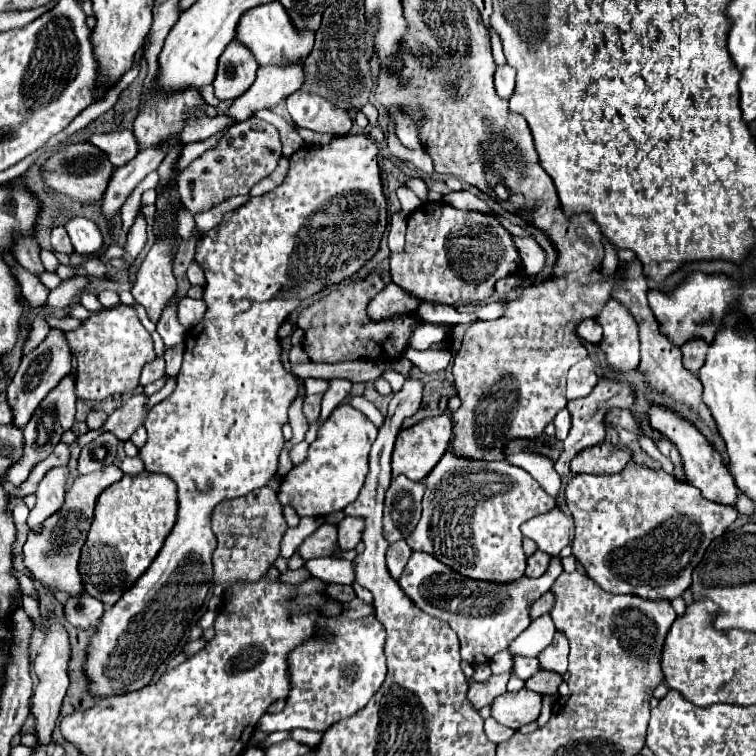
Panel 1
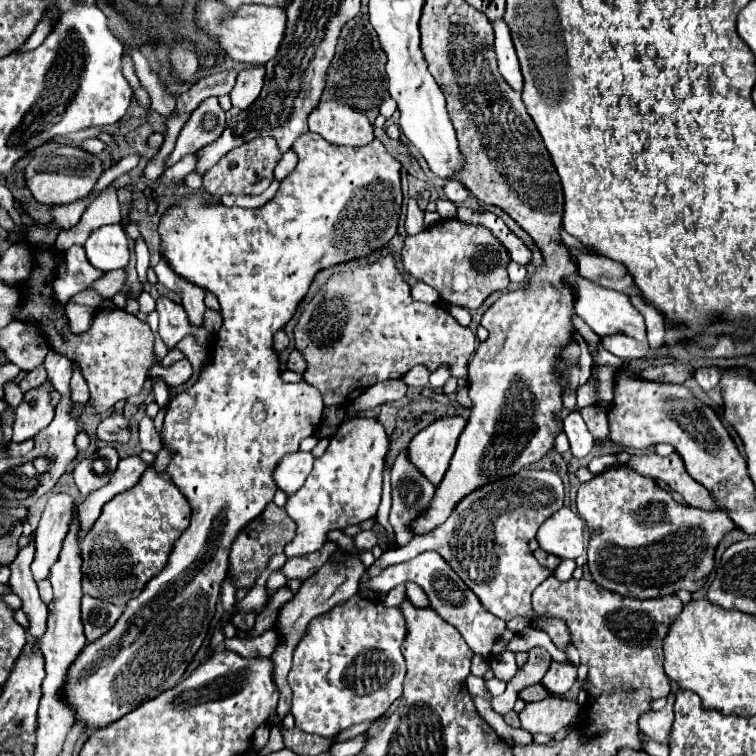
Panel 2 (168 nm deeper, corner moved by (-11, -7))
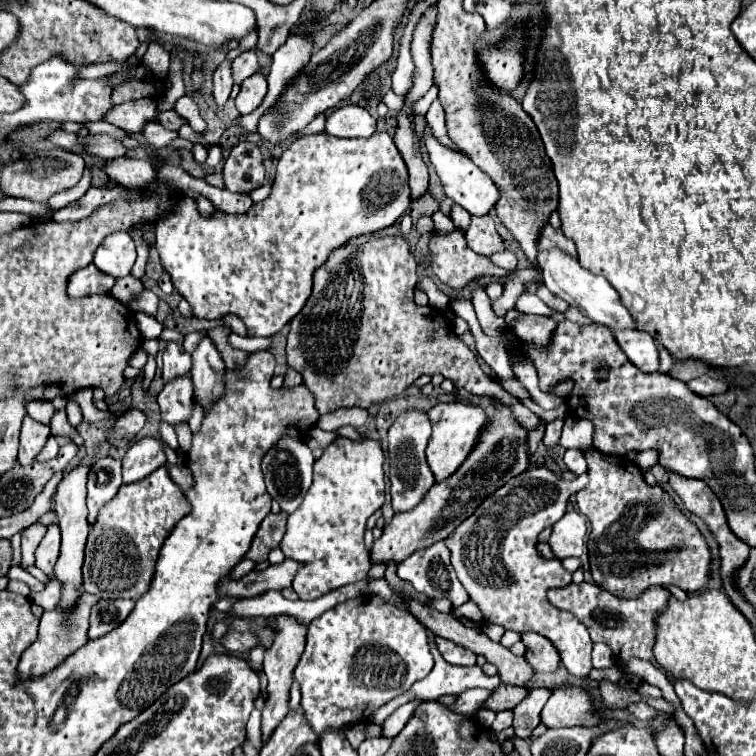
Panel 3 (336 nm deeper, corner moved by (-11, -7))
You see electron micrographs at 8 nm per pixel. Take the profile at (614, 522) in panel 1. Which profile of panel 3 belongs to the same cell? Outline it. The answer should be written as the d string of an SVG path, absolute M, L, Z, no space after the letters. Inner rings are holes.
M586 451L590 483L586 489L576 493L578 509L584 517L588 517L592 531L588 539L588 555L590 555L590 569L592 579L602 589L610 591L612 595L632 599L640 597L648 587L654 585L680 585L680 589L694 593L702 589L710 581L710 547L700 533L700 529L680 511L674 499L662 487L650 487L644 481L640 467L630 461L628 457L618 455L604 455L600 451Z

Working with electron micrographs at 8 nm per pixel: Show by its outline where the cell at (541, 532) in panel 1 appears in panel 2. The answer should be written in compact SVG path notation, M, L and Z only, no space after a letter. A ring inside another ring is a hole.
M562 507L542 523L536 539L544 551L560 559L576 559L584 553L584 521L572 509Z

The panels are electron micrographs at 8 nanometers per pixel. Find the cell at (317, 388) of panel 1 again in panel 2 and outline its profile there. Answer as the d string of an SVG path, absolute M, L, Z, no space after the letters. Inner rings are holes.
M388 253L366 267L332 275L304 307L294 329L294 347L302 351L308 365L304 381L322 393L324 405L346 407L374 383L402 379L414 365L424 365L430 373L448 365L452 377L468 381L468 361L476 351L476 335L470 327L462 327L442 305L414 301L410 297L410 285L396 267L394 253Z

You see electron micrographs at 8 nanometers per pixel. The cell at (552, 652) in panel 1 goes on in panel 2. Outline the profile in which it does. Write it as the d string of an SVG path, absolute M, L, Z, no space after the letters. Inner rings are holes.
M552 663L542 679L542 685L550 695L564 695L576 681L576 667L572 663Z

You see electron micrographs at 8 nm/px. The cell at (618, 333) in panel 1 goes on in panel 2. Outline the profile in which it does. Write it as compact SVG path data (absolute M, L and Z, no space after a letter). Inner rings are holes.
M572 273L566 277L564 285L568 285L574 293L574 311L586 321L588 327L592 327L592 331L598 337L606 337L606 335L614 335L614 333L622 333L628 335L636 341L644 341L646 339L646 327L644 327L644 317L640 315L640 311L630 303L626 293L620 291L612 291L606 289L594 281L588 281L586 277Z

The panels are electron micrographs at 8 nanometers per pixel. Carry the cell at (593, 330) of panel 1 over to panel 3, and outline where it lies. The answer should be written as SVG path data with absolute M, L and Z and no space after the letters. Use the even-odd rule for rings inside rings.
M626 329L614 333L616 343L626 353L626 357L644 373L658 371L658 349L650 333L638 329Z

